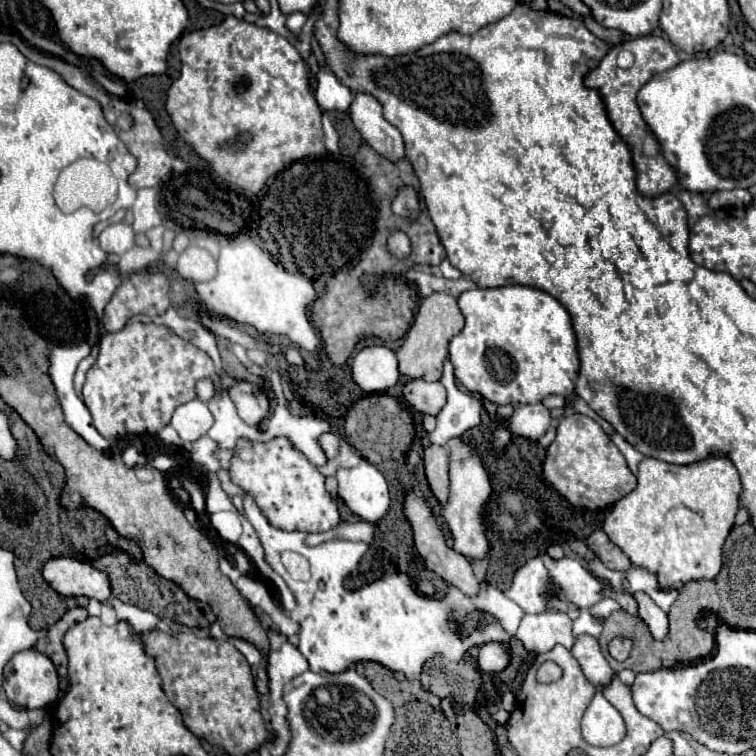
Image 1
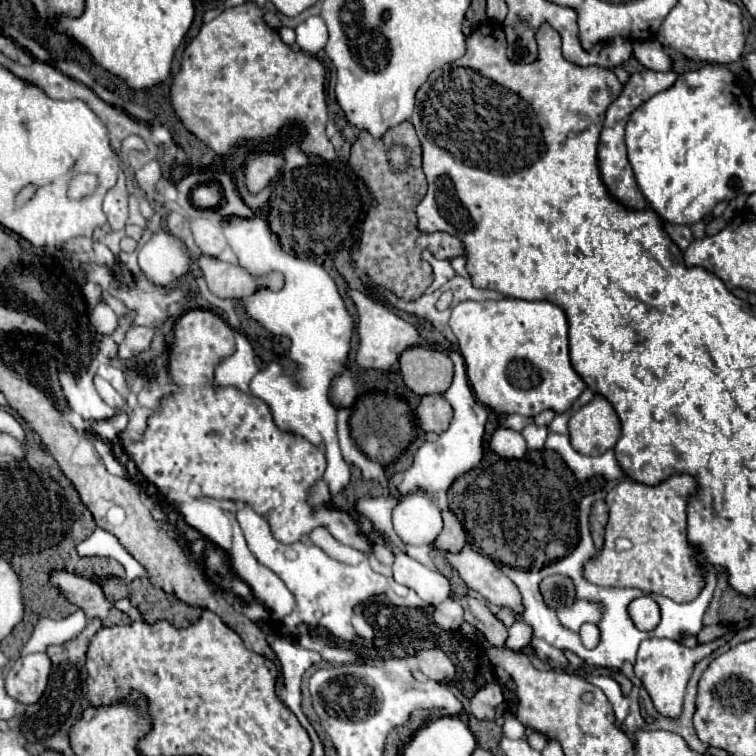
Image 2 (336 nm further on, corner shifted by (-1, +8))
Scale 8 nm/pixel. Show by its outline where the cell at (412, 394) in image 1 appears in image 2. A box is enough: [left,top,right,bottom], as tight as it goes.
[416,394,452,434]

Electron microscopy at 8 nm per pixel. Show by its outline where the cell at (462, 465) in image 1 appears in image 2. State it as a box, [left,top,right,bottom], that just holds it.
[448,546,524,620]

